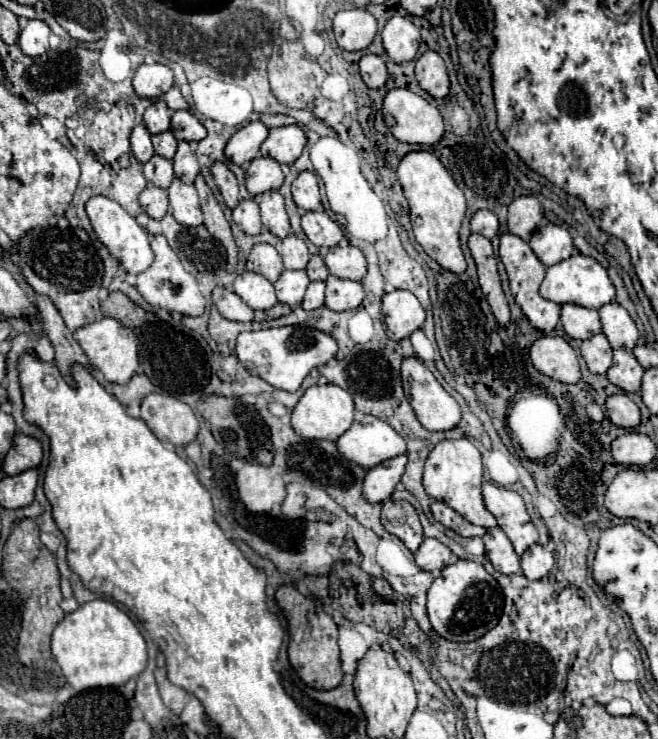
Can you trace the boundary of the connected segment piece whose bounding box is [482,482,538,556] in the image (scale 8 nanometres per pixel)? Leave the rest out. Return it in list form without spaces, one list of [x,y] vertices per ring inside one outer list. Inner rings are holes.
[[[486,482],[482,486],[486,508],[496,516],[498,526],[508,534],[518,556],[538,542],[538,530],[532,524],[522,496],[510,488]]]

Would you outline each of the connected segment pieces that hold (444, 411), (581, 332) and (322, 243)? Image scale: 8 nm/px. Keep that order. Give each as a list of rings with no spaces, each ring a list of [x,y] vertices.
[[[410,356],[402,362],[402,370],[410,382],[410,404],[426,430],[450,430],[462,418],[460,404],[442,388],[428,366]]]
[[[564,304],[560,316],[566,334],[574,340],[588,340],[590,336],[602,332],[602,320],[598,310],[588,310],[576,304]]]
[[[322,208],[306,212],[302,216],[302,230],[308,240],[318,248],[336,246],[344,238],[342,228]]]

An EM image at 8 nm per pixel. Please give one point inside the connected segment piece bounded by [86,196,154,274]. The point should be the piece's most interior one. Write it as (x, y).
(129, 242)

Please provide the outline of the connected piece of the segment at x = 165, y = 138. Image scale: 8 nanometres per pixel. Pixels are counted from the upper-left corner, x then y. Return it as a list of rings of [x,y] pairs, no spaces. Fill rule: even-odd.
[[[166,130],[166,132],[154,134],[154,136],[152,136],[152,144],[154,144],[154,152],[156,152],[158,156],[172,160],[174,154],[176,154],[178,140],[174,138],[174,134],[172,134],[170,130]]]

